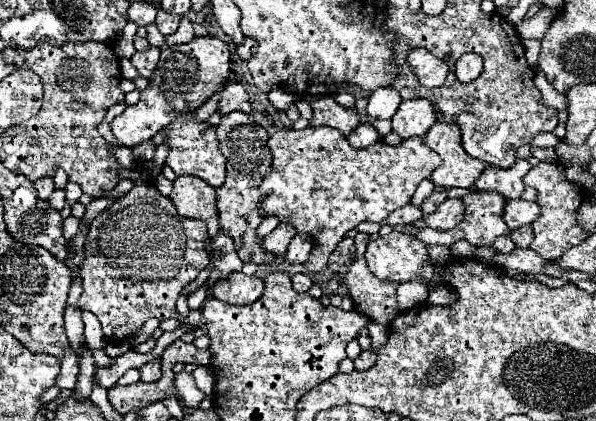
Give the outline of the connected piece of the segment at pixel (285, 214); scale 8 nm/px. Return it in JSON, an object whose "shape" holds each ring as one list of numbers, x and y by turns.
{"shape":[[308,126,308,128,304,128,304,130,280,130,280,132,276,132,276,134,272,134,272,136,268,138,268,146,270,146,270,150,272,150,274,160,272,160,270,172,262,178,262,184,260,184,260,188,258,188,260,194,262,194,262,198,260,198,260,210,262,210,262,216,272,216,272,214,274,214,274,216,280,220,280,224,292,224,298,234,306,234,306,236,312,236,312,238,314,238,314,248,312,248,312,254,310,254,310,258,308,258,308,262,306,262,308,274,310,274,310,272,322,272,322,270,326,270,330,252,338,246,338,242,342,240,342,236,344,236,348,230,354,230,362,220,382,222,382,220,388,218,388,214,390,214,392,210,410,204,410,200,412,200,412,196,414,196,414,192,416,192,416,186,418,186,424,178,430,178,432,170,442,164,442,158,440,158,438,154,434,154,434,150,430,150,430,148,426,146,426,142,424,142,422,136,414,136,414,138,402,140,398,146,388,146,388,144,376,142,374,146,368,146,368,148,364,148,364,150,358,150,358,148,352,148,352,146,346,142,346,138,342,138,342,134,338,134,338,130,334,130,334,128,330,128,330,126,318,126,318,128]]}

